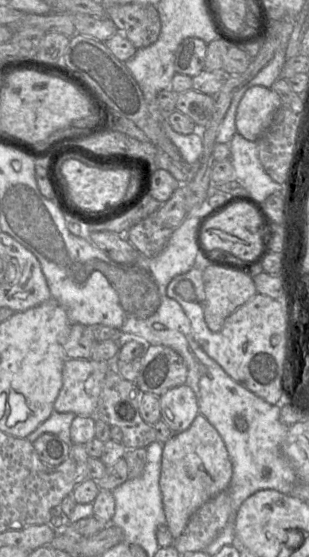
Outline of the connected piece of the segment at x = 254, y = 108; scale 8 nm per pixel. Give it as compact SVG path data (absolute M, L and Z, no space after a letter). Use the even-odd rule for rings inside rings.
M253 86L239 102L235 125L237 133L249 141L256 141L270 125L281 105L280 97L271 88Z

